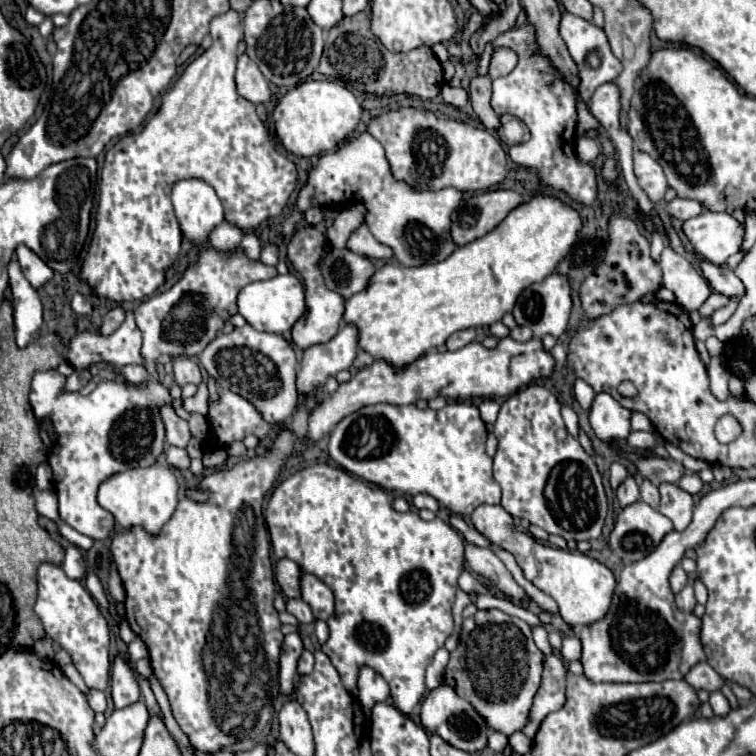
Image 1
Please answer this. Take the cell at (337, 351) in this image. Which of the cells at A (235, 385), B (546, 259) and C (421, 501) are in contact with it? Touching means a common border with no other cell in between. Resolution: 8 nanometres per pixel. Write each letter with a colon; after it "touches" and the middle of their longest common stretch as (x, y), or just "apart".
A: touches (296, 377)
B: touches (357, 331)
C: apart

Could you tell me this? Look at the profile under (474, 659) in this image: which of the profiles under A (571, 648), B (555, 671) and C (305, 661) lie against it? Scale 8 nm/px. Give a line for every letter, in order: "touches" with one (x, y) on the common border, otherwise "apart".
A: apart
B: touches (536, 693)
C: apart

